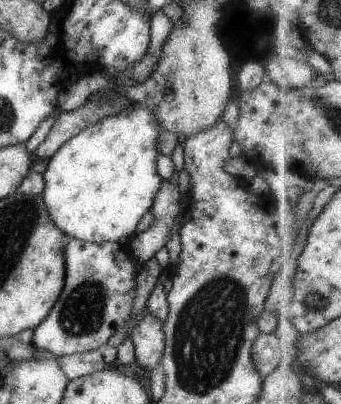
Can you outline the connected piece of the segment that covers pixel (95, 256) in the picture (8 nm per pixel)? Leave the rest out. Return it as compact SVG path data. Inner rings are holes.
M69 238L63 247L63 260L65 276L62 291L48 315L33 329L31 343L34 347L48 350L57 356L102 349L108 337L112 337L124 325L132 307L138 271L131 262L130 251L118 242L95 244Z

